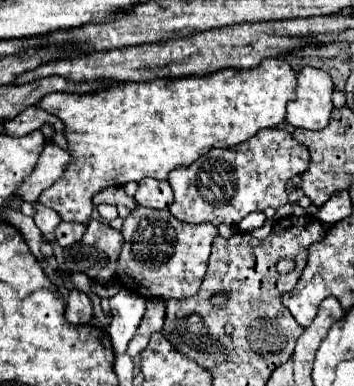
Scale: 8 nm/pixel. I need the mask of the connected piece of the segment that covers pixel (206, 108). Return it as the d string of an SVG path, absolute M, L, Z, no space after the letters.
M269 57L253 69L221 69L209 77L181 77L177 81L151 81L145 85L113 81L105 89L85 95L51 93L43 97L39 107L63 119L73 161L65 175L39 195L37 203L55 209L63 221L89 223L93 195L105 187L119 187L129 181L139 183L145 177L167 179L173 169L191 165L213 147L233 147L261 129L281 125L285 121L285 105L295 97L295 83L297 73L287 61L283 57Z

